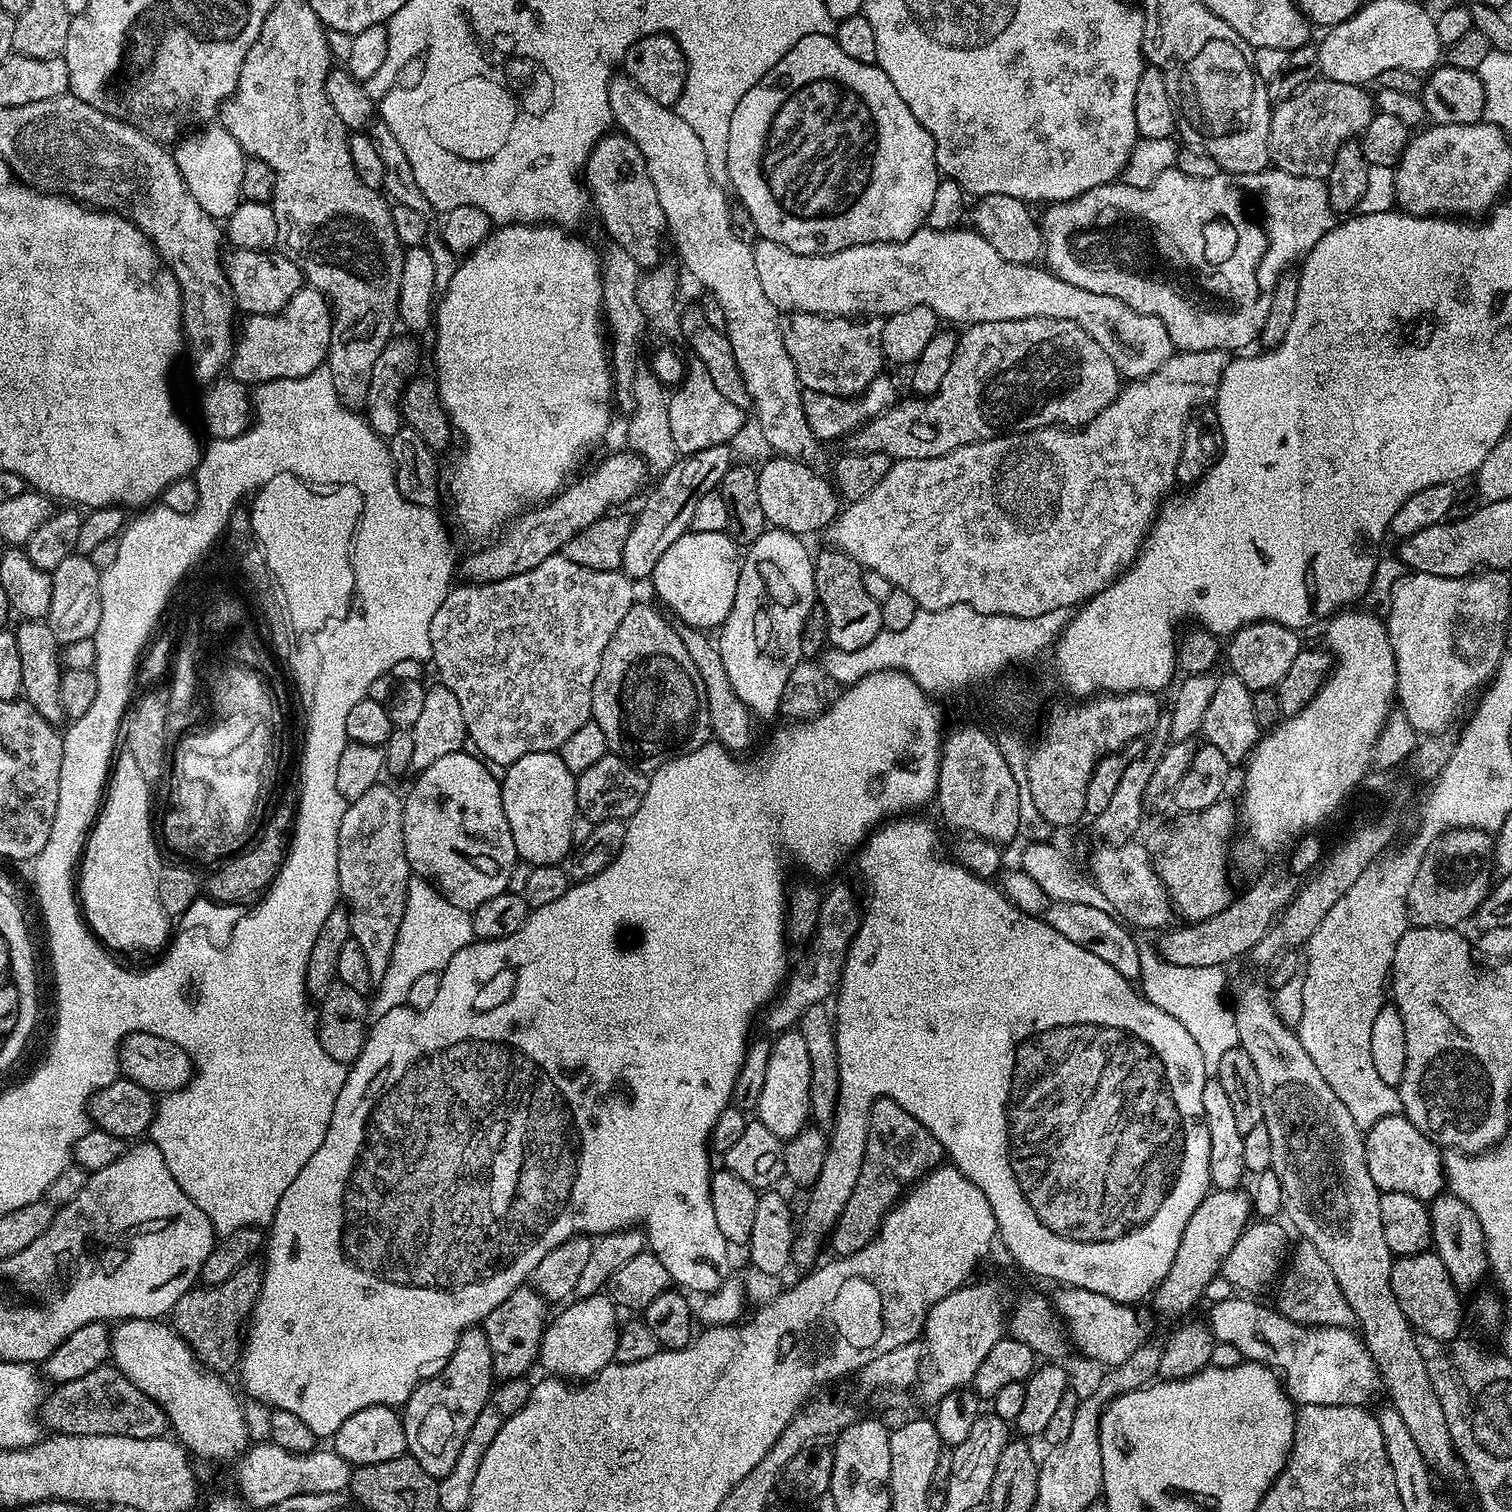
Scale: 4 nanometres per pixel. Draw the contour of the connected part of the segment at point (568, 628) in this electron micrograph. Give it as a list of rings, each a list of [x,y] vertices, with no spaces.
[[[562,554],[546,558],[546,562],[534,566],[534,570],[526,570],[526,574],[514,574],[514,578],[502,578],[498,582],[489,584],[474,584],[471,582],[461,583],[453,587],[438,606],[438,614],[430,622],[430,646],[432,647],[431,663],[436,664],[436,672],[439,683],[445,684],[458,698],[458,706],[462,706],[462,716],[466,718],[466,730],[468,740],[473,744],[475,751],[485,761],[493,765],[509,765],[518,762],[526,754],[535,752],[556,752],[578,730],[578,726],[589,723],[592,720],[592,691],[594,690],[594,678],[598,678],[598,666],[602,662],[602,654],[606,646],[610,646],[610,638],[614,638],[614,630],[618,630],[618,622],[626,618],[626,614],[632,608],[633,581],[624,575],[623,571],[617,570],[590,570],[586,566],[578,566],[578,562],[570,562]]]

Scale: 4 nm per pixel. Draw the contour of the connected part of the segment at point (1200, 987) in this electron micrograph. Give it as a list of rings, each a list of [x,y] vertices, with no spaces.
[[[1146,942],[1138,943],[1138,962],[1139,991],[1151,1004],[1158,1006],[1158,1010],[1166,1010],[1170,1018],[1178,1018],[1178,1022],[1190,1030],[1190,1038],[1194,1038],[1194,1042],[1198,1042],[1198,1050],[1202,1050],[1206,1070],[1214,1074],[1218,1070],[1218,1062],[1222,1062],[1222,1054],[1240,1042],[1236,1013],[1229,1005],[1228,1008],[1224,1005],[1223,971],[1210,966],[1174,966],[1163,960],[1159,951]]]

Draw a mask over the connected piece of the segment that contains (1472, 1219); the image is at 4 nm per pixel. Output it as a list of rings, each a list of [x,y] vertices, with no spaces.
[[[1451,1194],[1435,1196],[1428,1204],[1430,1230],[1432,1231],[1431,1247],[1442,1258],[1442,1266],[1446,1266],[1446,1274],[1454,1282],[1456,1291],[1467,1294],[1476,1288],[1489,1275],[1488,1247],[1482,1234],[1482,1225],[1474,1215],[1474,1210],[1462,1202],[1462,1198]]]

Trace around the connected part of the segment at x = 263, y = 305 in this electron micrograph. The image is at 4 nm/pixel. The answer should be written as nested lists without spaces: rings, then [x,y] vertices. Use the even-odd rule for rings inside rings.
[[[233,247],[232,253],[223,257],[224,273],[232,287],[232,297],[236,300],[236,307],[248,316],[261,316],[280,312],[298,294],[298,290],[305,287],[306,281],[302,270],[290,262],[279,250],[265,250],[263,248]]]

